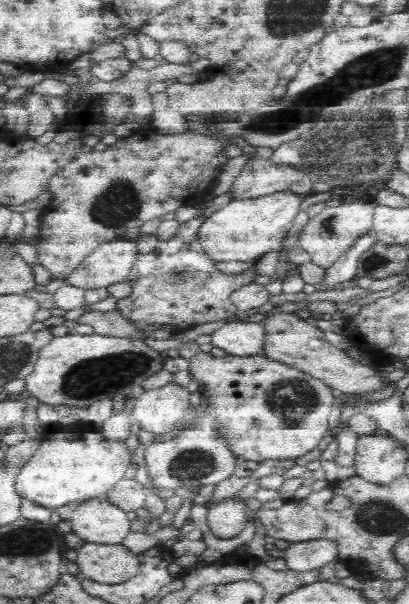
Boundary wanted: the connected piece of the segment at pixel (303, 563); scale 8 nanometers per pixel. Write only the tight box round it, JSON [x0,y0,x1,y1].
[283,540,338,572]

